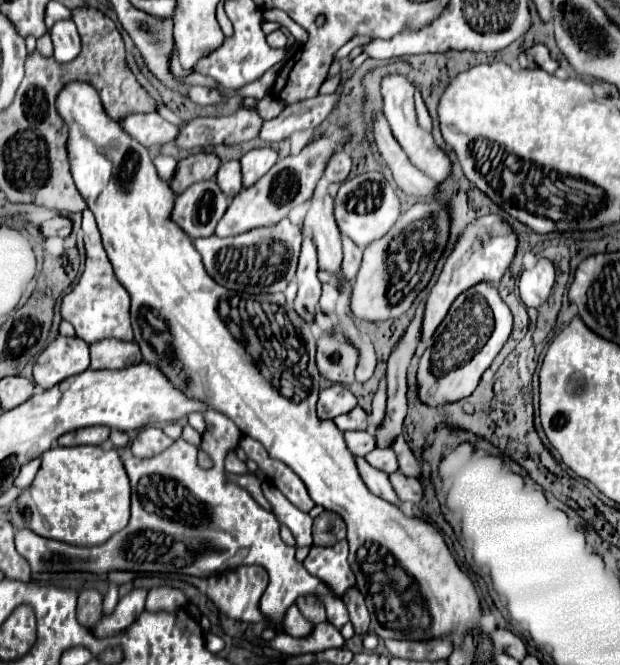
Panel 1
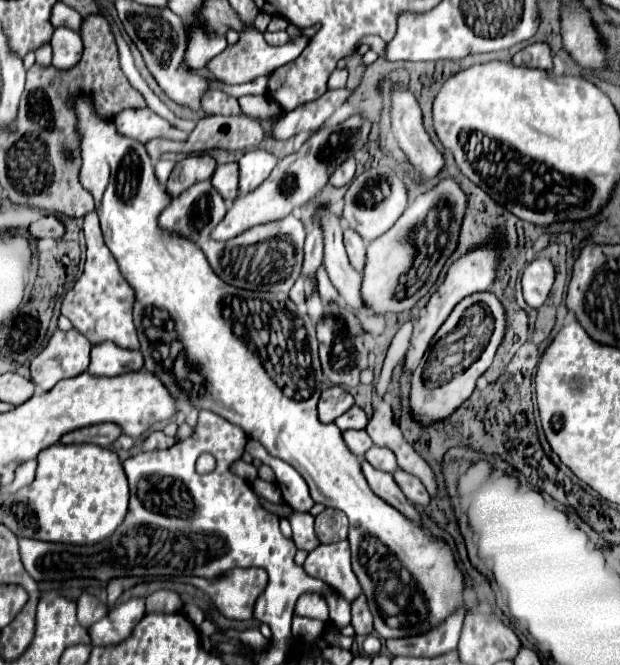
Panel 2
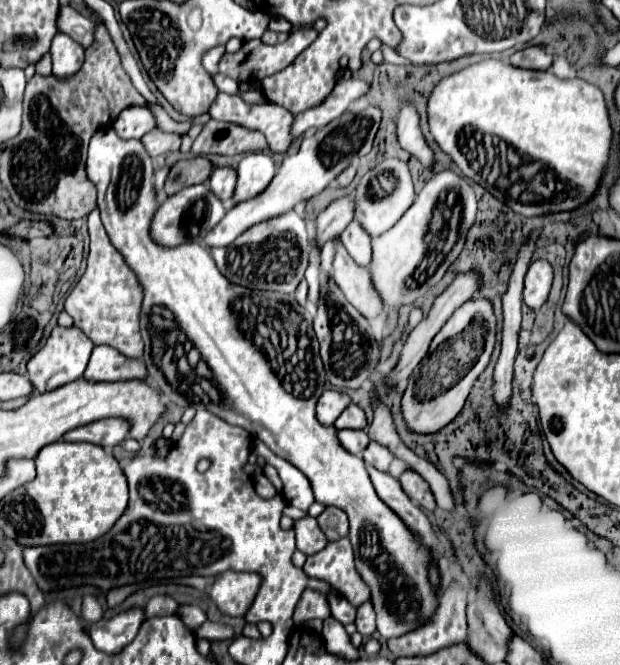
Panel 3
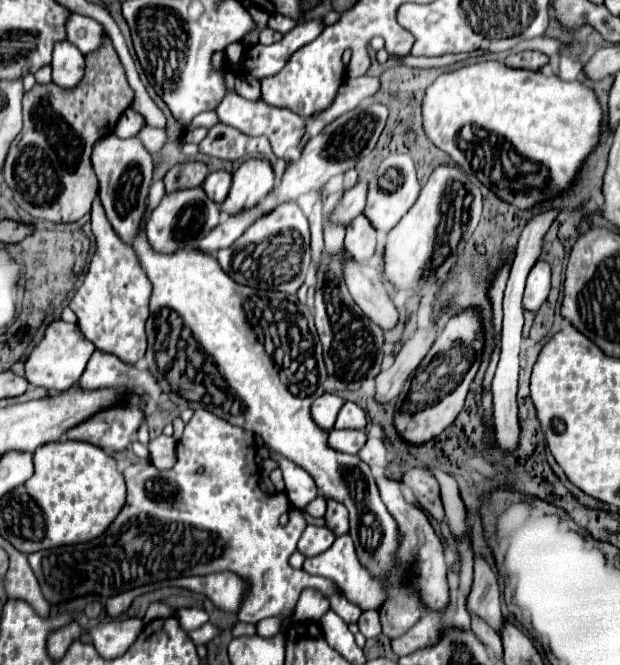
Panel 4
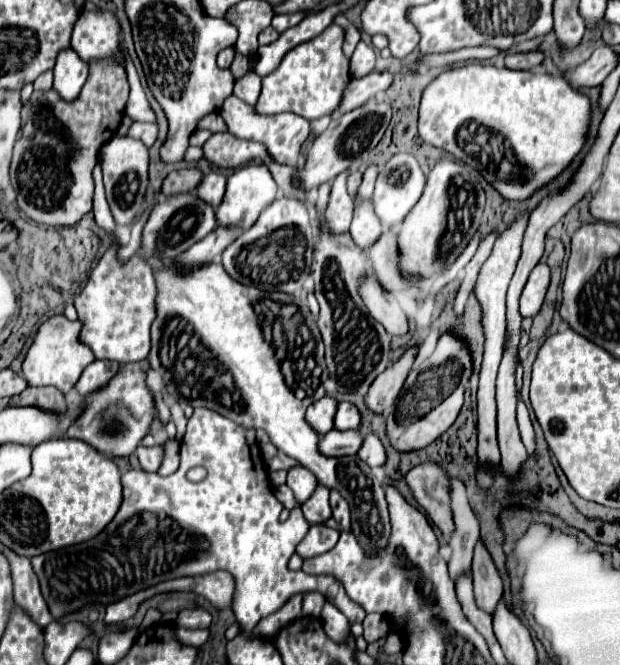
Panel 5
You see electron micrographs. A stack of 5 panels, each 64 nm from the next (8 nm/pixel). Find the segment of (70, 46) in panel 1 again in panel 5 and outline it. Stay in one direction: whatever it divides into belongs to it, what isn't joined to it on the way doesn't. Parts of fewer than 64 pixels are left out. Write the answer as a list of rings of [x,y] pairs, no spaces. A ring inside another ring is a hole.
[[[64,48],[58,52],[54,66],[54,88],[64,100],[74,100],[86,82],[88,66],[72,48]]]

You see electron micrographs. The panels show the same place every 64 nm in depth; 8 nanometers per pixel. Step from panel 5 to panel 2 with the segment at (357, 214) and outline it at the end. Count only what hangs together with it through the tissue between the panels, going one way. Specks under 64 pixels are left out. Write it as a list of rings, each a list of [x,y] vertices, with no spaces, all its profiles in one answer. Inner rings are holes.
[[[344,230],[344,246],[348,252],[348,260],[354,266],[354,270],[362,270],[364,268],[364,260],[366,260],[366,242],[360,240],[360,236],[356,236],[356,232],[352,230]]]

